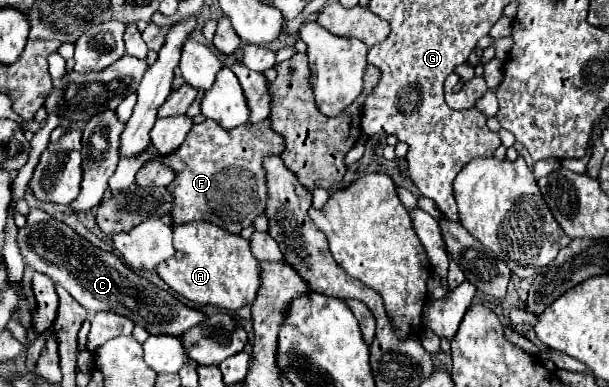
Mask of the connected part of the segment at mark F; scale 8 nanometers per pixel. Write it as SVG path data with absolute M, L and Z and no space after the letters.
M270 118L260 124L242 124L234 130L220 128L214 120L194 124L182 146L164 156L164 164L176 172L174 182L168 186L172 196L176 196L176 206L170 212L174 226L206 220L232 234L240 234L242 228L252 226L252 222L264 214L268 200L264 158L280 156L282 152L284 136L272 130Z

